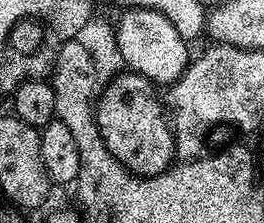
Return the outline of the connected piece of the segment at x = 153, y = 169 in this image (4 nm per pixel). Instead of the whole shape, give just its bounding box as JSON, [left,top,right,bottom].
[94,70,175,177]

